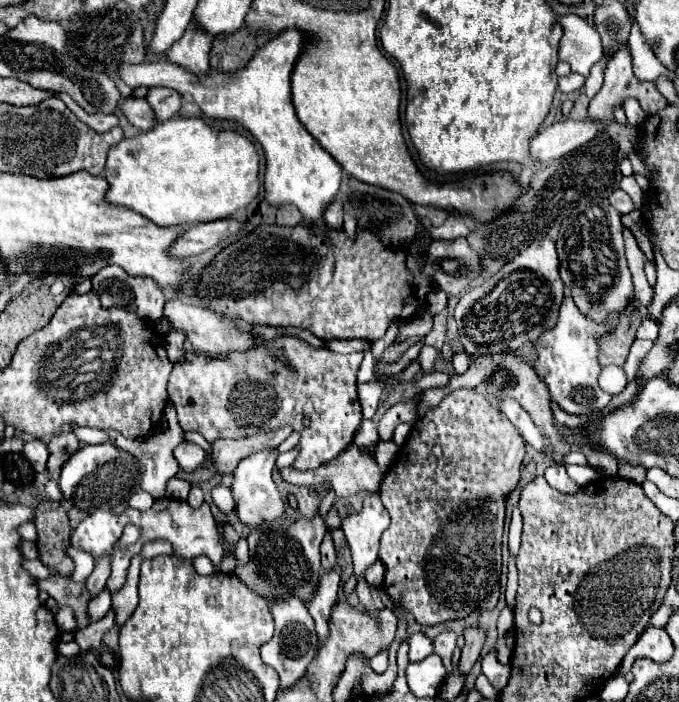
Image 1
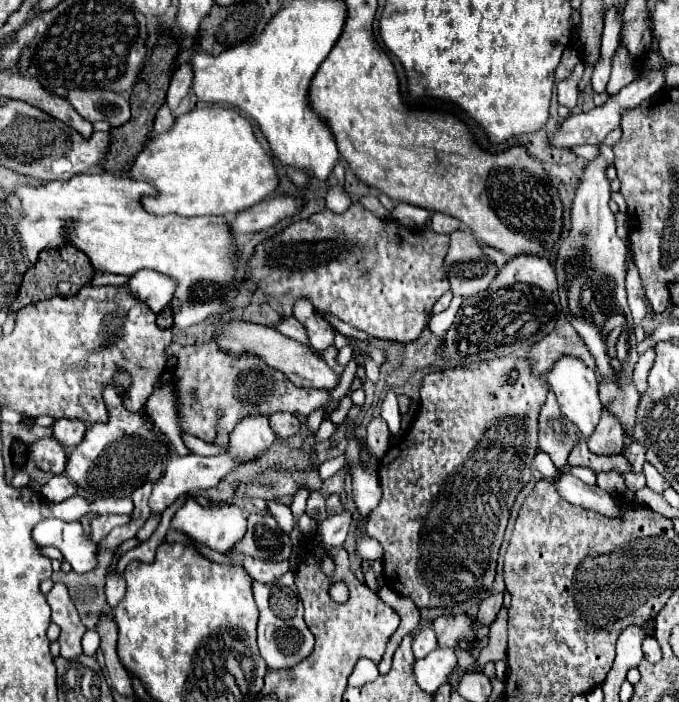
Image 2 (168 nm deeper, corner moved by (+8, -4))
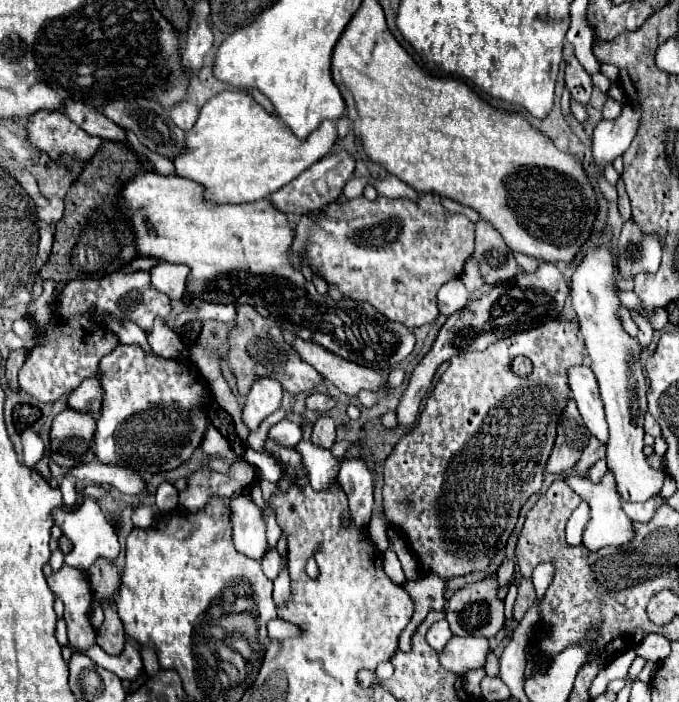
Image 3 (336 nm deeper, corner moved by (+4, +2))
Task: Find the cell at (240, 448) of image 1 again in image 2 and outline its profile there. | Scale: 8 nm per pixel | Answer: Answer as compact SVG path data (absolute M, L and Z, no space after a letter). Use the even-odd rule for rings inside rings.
M274 413L272 415L272 427L274 427L278 437L288 439L294 433L298 433L298 429L302 427L302 419L292 415L292 413Z

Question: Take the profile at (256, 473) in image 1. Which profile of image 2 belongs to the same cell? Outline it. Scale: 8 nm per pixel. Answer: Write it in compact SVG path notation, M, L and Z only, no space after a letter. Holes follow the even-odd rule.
M252 415L238 421L230 433L230 449L234 457L262 457L266 449L274 443L276 433L270 427L268 415Z

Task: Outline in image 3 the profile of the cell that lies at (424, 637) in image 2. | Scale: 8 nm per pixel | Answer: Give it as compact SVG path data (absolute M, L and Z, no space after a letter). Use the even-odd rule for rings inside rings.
M442 619L442 621L436 621L436 623L428 629L428 633L426 633L428 645L432 645L432 649L436 649L436 651L442 651L450 637L452 637L452 633L450 633L450 627L448 627L448 623L446 623L444 619Z

